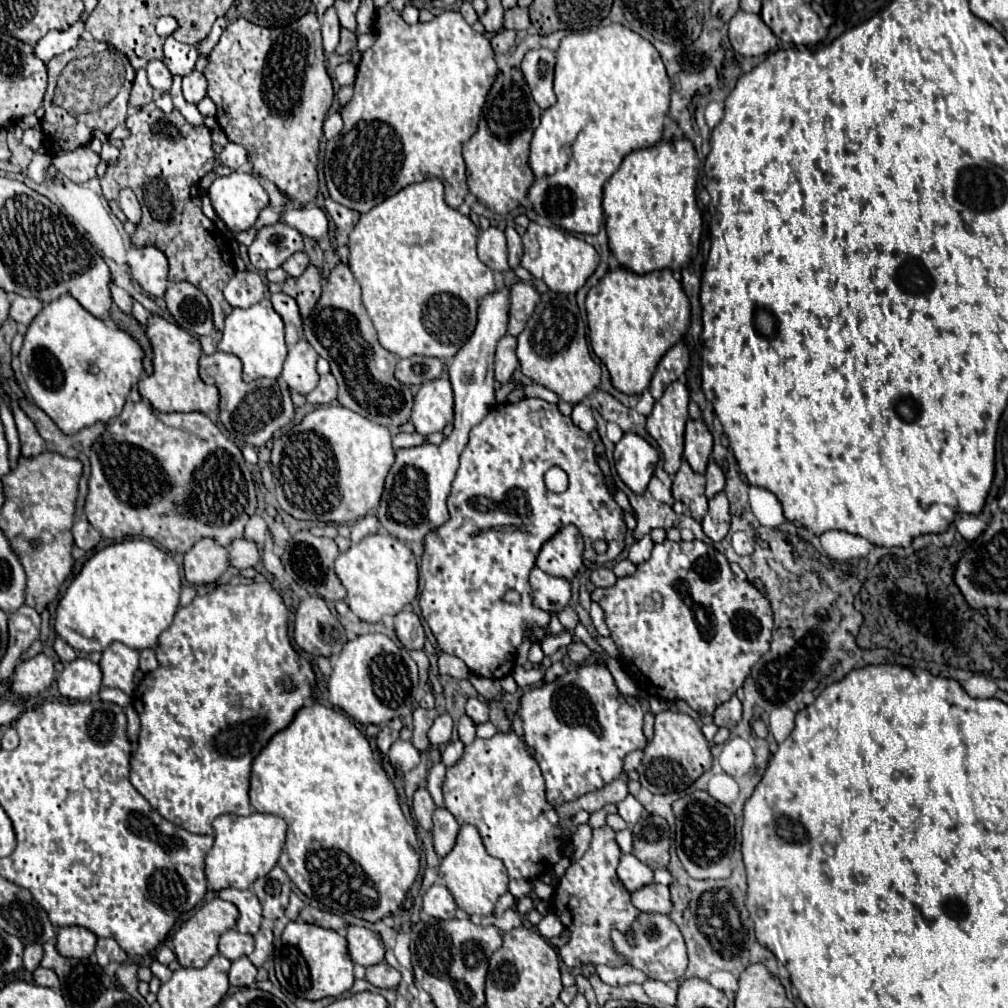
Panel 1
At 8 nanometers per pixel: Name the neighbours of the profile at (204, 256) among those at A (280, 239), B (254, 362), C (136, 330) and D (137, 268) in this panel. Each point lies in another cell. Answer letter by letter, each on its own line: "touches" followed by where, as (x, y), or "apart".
A: apart
B: touches (225, 318)
C: apart
D: touches (162, 252)

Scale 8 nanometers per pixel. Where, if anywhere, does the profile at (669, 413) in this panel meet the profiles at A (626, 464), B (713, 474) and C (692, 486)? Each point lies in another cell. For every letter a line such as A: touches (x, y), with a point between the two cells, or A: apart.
A: touches (657, 447)
B: apart
C: touches (678, 467)

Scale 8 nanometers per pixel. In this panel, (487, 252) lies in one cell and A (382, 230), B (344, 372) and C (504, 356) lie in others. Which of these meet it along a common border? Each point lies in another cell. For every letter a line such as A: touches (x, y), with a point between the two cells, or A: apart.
A: touches (478, 255)
B: apart
C: apart

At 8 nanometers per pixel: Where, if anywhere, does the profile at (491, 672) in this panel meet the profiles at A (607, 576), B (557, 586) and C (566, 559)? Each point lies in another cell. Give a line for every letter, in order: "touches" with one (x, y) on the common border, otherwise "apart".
A: touches (600, 565)
B: touches (531, 596)
C: touches (556, 532)

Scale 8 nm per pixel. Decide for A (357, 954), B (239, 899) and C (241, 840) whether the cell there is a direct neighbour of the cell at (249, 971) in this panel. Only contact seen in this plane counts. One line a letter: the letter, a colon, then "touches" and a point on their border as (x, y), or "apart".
A: apart
B: apart
C: apart

